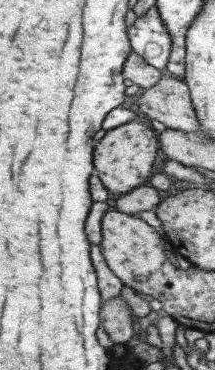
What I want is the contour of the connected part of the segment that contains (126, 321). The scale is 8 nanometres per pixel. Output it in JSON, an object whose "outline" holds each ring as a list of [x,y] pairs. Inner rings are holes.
{"outline":[[[121,297],[109,299],[104,303],[105,321],[103,326],[108,330],[115,343],[126,344],[133,332],[133,311]]]}

